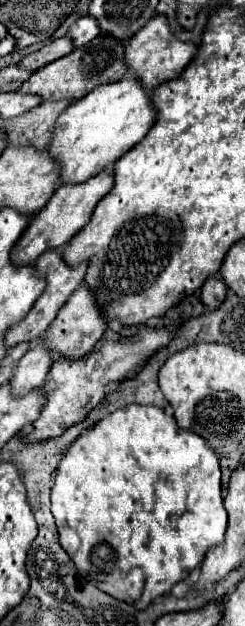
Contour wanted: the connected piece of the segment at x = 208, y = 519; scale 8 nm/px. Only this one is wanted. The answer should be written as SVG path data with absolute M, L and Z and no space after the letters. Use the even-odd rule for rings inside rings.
M129 404L125 408L119 408L111 414L107 414L101 422L97 422L91 430L81 434L67 450L67 454L61 458L55 474L55 482L51 488L51 512L57 522L59 530L59 542L65 548L65 552L75 562L79 574L83 574L85 580L95 582L95 586L119 600L131 602L135 608L147 608L149 602L161 594L167 594L173 584L185 580L205 558L209 548L219 546L223 542L223 534L227 528L227 510L223 506L221 496L221 472L219 472L219 460L215 452L205 444L205 440L189 430L181 430L173 416L165 414L161 408L155 406L139 406Z

